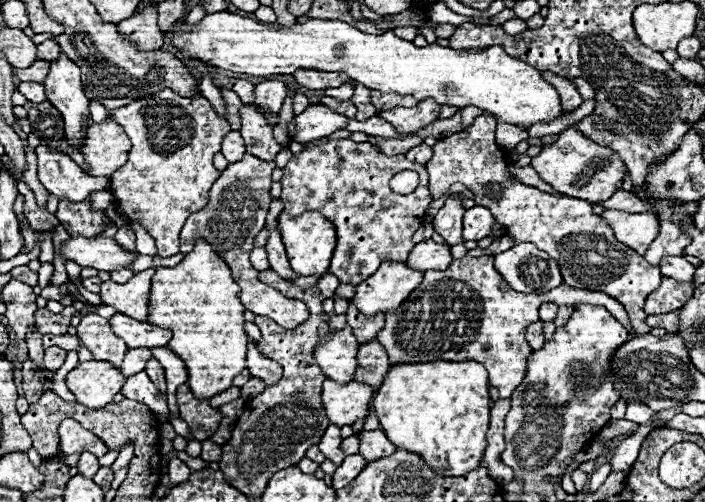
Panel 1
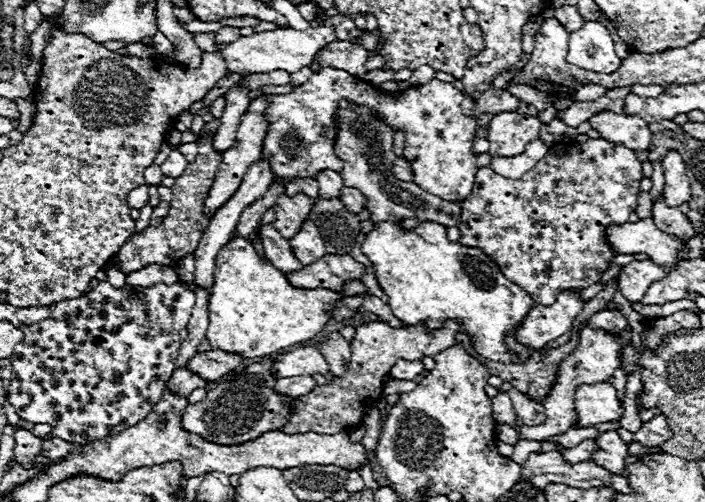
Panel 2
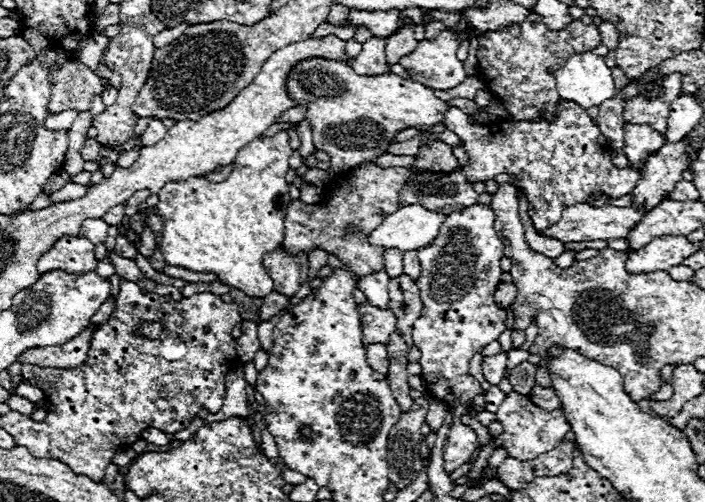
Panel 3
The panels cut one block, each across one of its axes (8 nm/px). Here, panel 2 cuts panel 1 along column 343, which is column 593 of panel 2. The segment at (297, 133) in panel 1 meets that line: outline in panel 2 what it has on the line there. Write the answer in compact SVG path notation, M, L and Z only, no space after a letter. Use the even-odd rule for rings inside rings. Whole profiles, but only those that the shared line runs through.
M598 112L590 116L590 126L600 132L602 138L616 144L628 144L632 150L646 150L652 142L652 132L640 116L626 116L616 112Z

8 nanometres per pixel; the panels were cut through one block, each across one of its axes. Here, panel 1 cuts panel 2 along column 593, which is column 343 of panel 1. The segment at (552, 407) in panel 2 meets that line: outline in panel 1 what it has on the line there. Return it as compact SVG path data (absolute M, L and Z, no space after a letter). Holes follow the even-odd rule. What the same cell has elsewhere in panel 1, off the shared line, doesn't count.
M352 328L334 330L326 340L316 344L314 358L328 378L339 383L354 380L358 342Z

